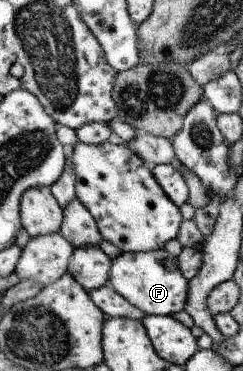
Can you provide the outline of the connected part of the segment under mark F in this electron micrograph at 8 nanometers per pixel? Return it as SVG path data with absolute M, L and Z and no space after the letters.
M164 249L141 253L122 252L111 262L112 287L147 316L172 316L177 311L184 310L185 303L188 302L190 283L182 275L177 257Z

